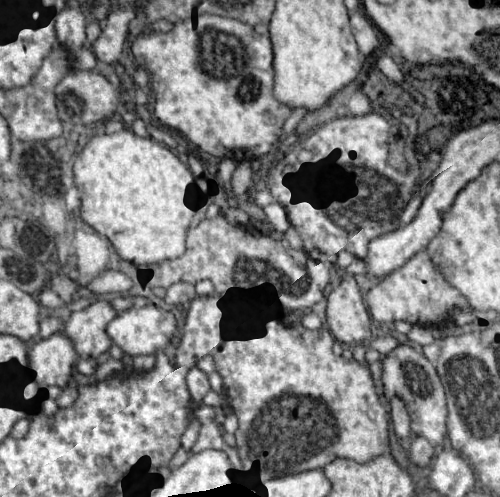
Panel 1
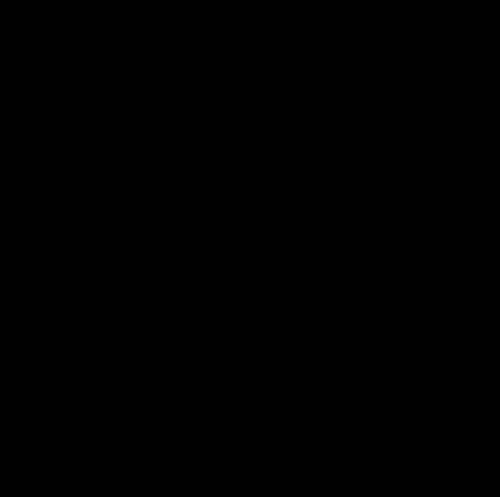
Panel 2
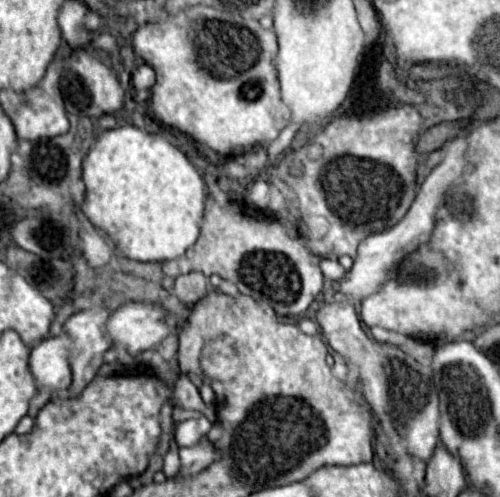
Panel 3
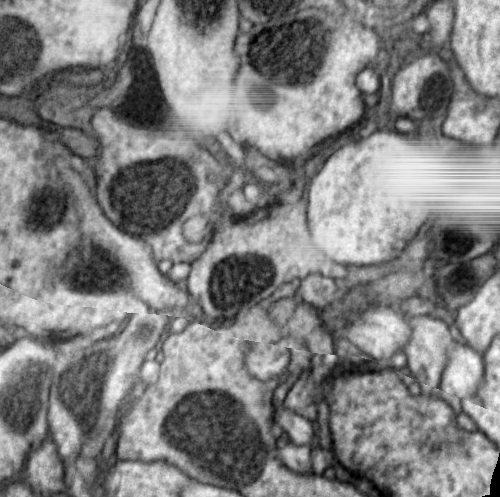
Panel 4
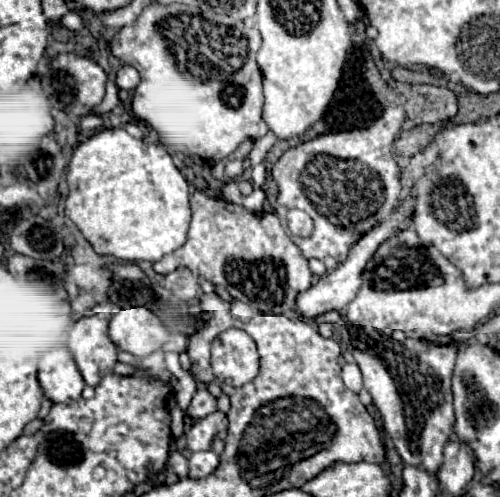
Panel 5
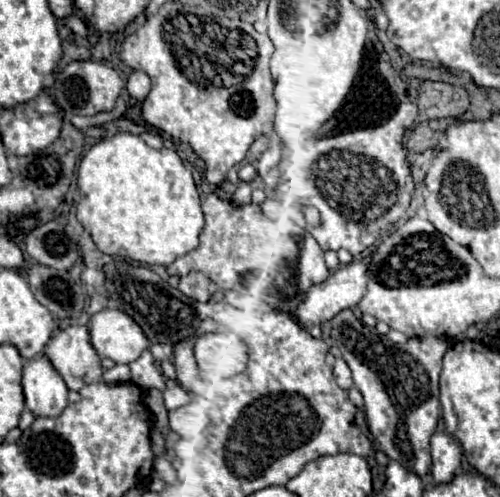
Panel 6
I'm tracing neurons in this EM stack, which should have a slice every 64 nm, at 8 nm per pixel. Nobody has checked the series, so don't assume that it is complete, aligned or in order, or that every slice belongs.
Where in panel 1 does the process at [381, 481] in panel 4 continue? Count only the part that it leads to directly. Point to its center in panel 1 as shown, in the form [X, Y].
[134, 419]

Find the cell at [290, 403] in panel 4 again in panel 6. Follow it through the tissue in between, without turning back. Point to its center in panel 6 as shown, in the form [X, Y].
[187, 422]

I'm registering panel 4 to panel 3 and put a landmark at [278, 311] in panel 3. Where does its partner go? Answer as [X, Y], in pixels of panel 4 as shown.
[232, 315]

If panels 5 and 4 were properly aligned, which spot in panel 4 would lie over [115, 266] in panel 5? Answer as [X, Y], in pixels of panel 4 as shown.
[382, 270]

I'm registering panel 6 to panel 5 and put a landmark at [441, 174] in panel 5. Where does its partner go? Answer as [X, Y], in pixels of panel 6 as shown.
[455, 168]

